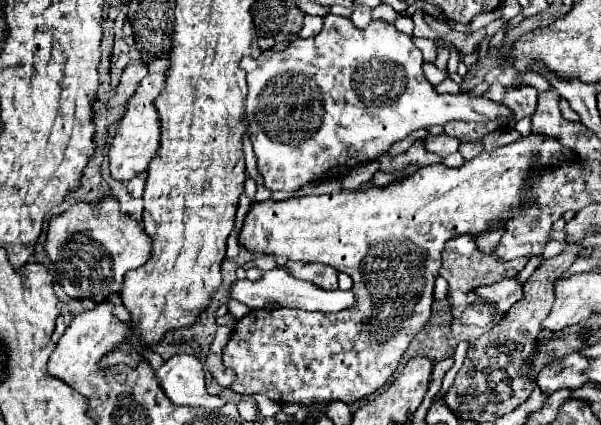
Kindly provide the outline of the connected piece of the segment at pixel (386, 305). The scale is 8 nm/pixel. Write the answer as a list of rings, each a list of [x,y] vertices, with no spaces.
[[[528,134],[494,152],[480,152],[460,168],[448,168],[444,164],[426,166],[384,188],[370,186],[366,190],[336,190],[332,194],[288,198],[280,202],[270,198],[252,204],[238,236],[248,250],[286,256],[288,260],[330,264],[352,276],[356,304],[336,314],[296,308],[264,308],[252,310],[236,320],[232,336],[224,348],[224,366],[238,374],[238,392],[266,394],[278,404],[296,402],[322,406],[330,400],[352,404],[382,388],[396,372],[410,340],[430,318],[434,302],[432,290],[442,266],[440,252],[444,244],[454,236],[486,232],[500,222],[508,222],[512,214],[520,214],[524,206],[532,206],[534,198],[532,190],[528,190],[528,178],[534,174],[532,160],[538,162],[538,170],[548,170],[560,162],[576,162],[576,154],[568,154],[556,138]]]

